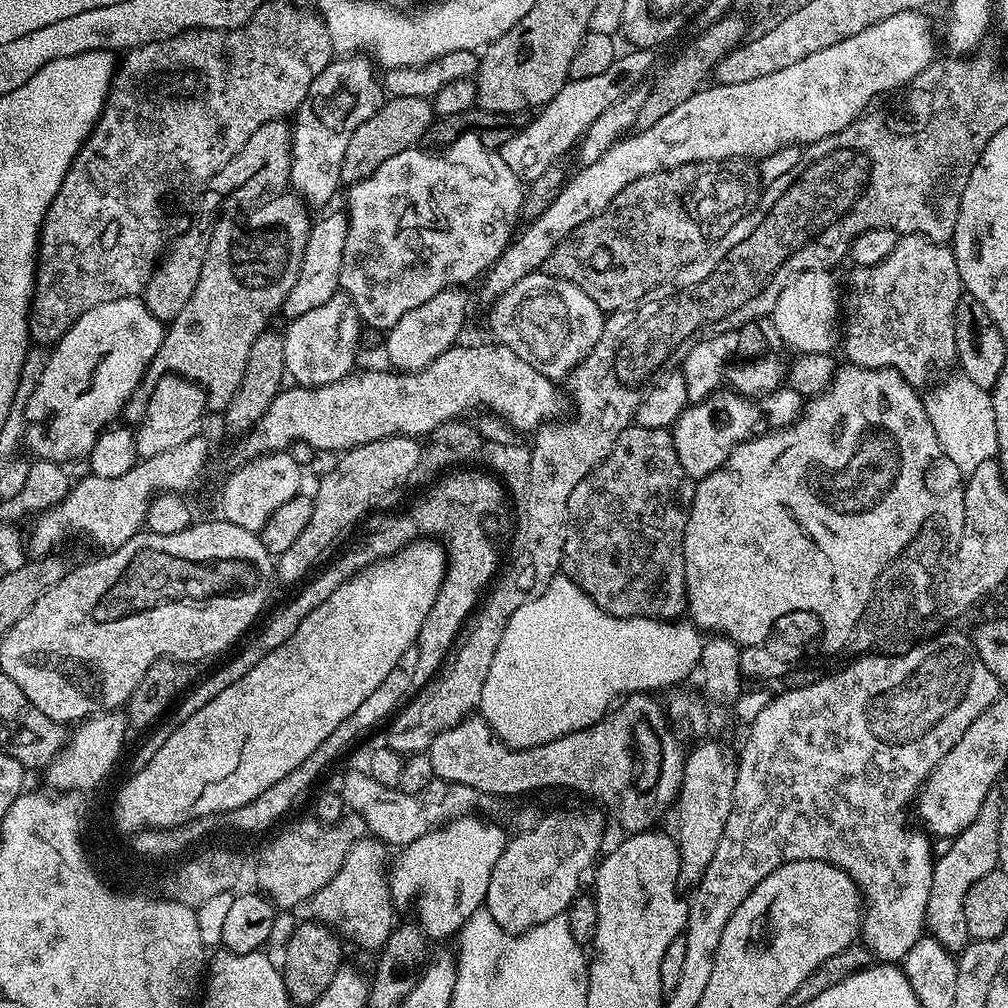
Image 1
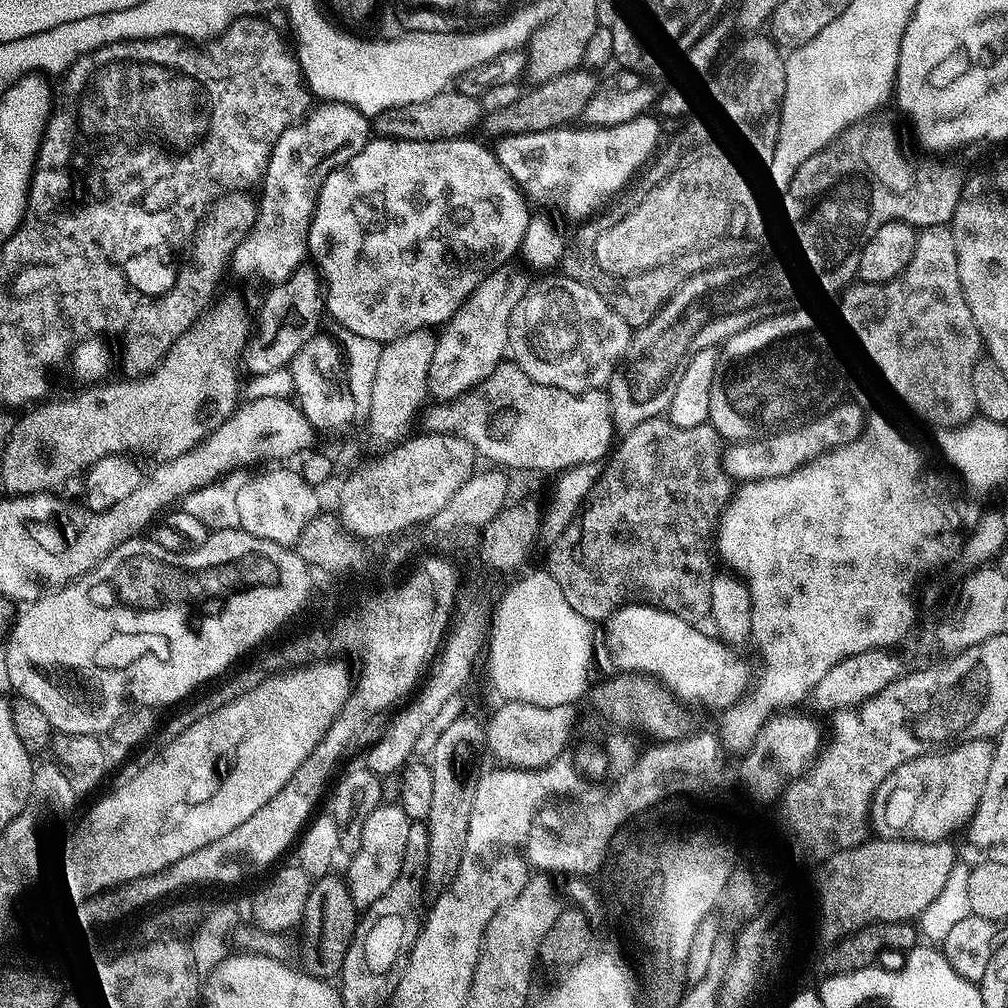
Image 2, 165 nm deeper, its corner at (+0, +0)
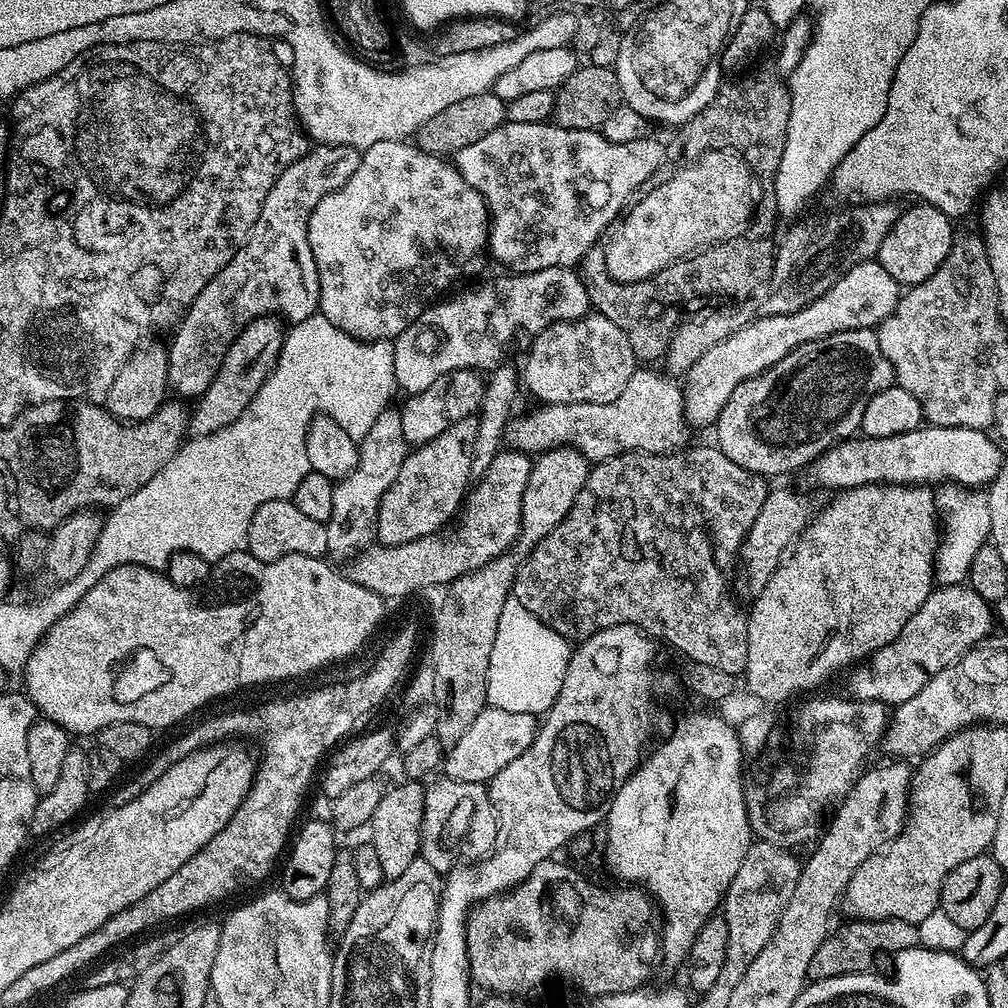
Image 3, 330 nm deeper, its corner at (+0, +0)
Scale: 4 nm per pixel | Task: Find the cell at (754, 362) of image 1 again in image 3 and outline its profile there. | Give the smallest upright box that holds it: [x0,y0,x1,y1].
[715,328,893,478]

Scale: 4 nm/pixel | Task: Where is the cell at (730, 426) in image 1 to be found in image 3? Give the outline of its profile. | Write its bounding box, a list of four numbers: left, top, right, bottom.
[806,426,1006,490]

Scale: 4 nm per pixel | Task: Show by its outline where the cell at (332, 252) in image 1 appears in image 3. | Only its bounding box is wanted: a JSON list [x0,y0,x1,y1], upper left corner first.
[188,316,285,437]

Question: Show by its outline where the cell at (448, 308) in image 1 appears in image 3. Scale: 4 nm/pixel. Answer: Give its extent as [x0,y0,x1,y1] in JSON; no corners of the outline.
[326,406,410,562]

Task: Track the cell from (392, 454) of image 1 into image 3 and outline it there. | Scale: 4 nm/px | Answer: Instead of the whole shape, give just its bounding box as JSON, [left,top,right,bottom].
[376,419,476,546]

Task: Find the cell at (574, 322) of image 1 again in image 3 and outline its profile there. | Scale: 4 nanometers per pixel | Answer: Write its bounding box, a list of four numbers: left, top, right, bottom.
[522,314,638,404]

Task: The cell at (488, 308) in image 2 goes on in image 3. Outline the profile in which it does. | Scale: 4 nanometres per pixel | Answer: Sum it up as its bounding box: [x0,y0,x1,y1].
[399,368,485,446]

